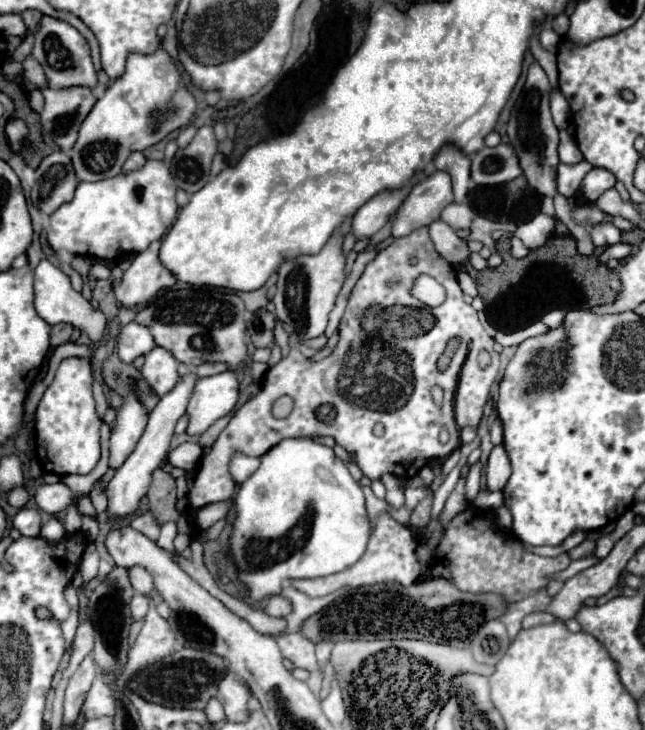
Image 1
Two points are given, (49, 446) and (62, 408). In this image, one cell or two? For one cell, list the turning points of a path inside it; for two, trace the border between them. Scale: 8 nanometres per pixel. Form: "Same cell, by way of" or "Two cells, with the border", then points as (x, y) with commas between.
Same cell, by way of (72, 433)

